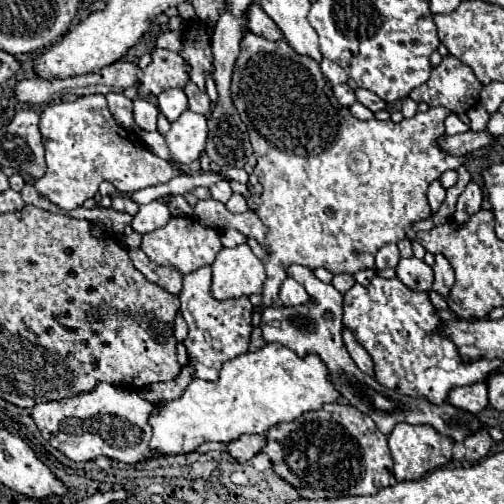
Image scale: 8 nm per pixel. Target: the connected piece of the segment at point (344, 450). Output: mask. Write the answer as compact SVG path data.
M328 403L320 411L310 411L300 415L290 423L278 423L268 431L268 443L262 449L272 461L274 471L294 485L296 489L310 489L314 497L330 499L330 497L350 497L350 495L374 495L380 489L388 487L388 479L392 473L390 451L386 435L378 431L374 421L364 413L358 413L352 405Z

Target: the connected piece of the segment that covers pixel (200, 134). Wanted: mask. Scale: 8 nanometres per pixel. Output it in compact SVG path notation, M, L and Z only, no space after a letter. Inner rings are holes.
M184 111L164 135L170 153L180 163L192 163L206 147L208 119L194 111Z

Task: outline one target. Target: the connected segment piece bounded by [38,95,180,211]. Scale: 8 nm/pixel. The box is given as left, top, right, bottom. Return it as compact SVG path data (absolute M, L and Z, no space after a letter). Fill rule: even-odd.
M86 95L72 103L56 101L46 105L40 113L40 133L48 171L38 181L38 193L66 211L78 209L86 199L94 197L102 181L114 183L122 193L134 193L148 185L166 183L180 173L168 161L152 155L134 131L122 129L114 121L104 95Z

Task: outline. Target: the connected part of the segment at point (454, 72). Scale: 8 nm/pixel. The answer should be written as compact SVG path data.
M448 55L436 69L432 69L430 79L414 89L410 97L416 103L424 101L430 107L446 107L452 113L466 113L478 103L480 91L482 83L476 79L472 69Z

